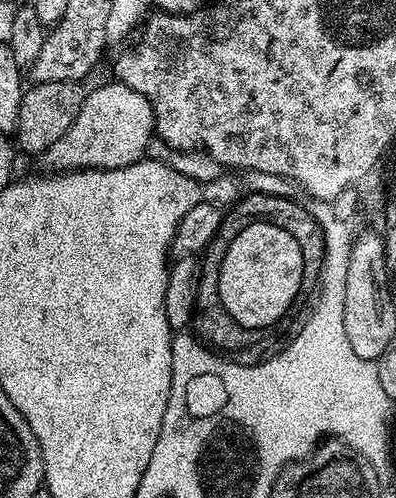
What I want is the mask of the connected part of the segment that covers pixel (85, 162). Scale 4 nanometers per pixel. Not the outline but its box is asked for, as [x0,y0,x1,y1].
[41,81,155,172]

